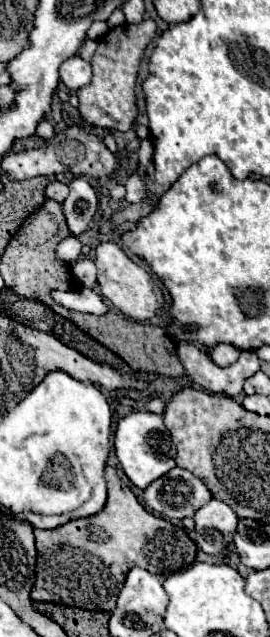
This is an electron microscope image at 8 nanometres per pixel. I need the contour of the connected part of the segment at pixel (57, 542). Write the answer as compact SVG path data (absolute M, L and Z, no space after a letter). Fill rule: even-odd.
M113 467L105 469L105 479L109 497L99 513L69 521L57 529L33 529L37 541L37 567L31 601L59 603L87 611L113 611L119 595L117 591L123 587L131 567L139 565L149 573L169 575L171 563L173 573L193 563L197 547L183 527L175 527L169 521L151 515L117 477ZM89 553L97 559L89 559Z

